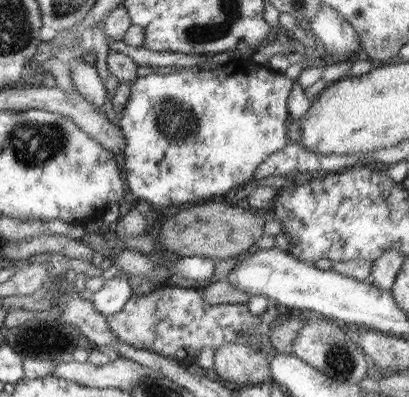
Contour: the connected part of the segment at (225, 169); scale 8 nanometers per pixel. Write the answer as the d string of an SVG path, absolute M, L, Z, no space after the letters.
M230 59L226 64L211 70L193 71L192 69L184 68L157 74L151 72L150 75L137 77L131 83L132 88L129 99L120 114L118 125L127 141L125 159L120 160L120 162L127 175L125 177L127 185L133 195L138 198L138 202L152 211L169 207L169 205L186 207L201 204L218 200L227 195L233 188L235 190L239 184L252 179L253 173L258 171L259 165L262 165L271 155L274 155L277 151L282 151L291 143L289 125L287 125L287 121L291 119L287 100L293 83L295 83L295 80L285 76L284 73L271 70L265 64L258 64L250 60L246 61L245 59Z

